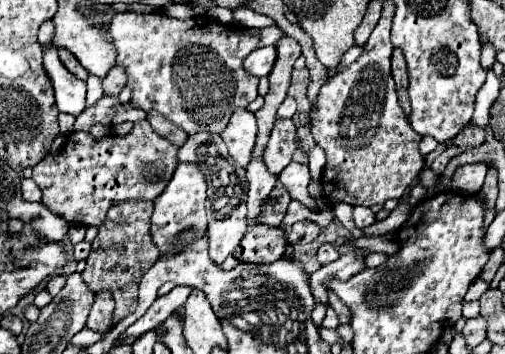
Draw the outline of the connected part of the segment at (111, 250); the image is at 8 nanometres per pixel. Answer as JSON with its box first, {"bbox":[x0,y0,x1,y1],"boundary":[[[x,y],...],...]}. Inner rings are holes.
{"bbox":[82,201,160,321],"boundary":[[[122,201],[108,209],[108,215],[100,225],[96,239],[92,241],[92,253],[86,259],[82,277],[94,293],[102,289],[112,291],[116,299],[114,321],[124,319],[136,309],[138,283],[144,277],[146,269],[150,269],[150,265],[154,265],[154,261],[160,257],[160,251],[150,237],[150,217],[152,201]]]}

